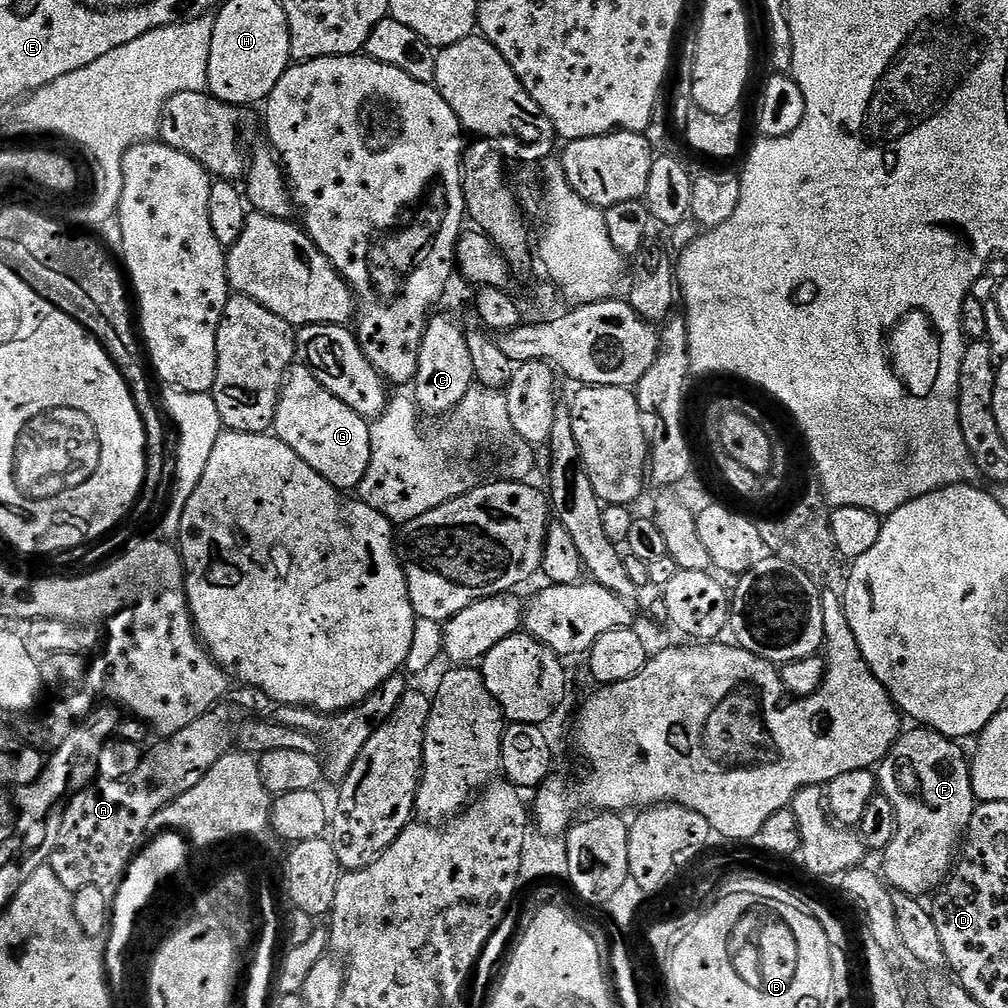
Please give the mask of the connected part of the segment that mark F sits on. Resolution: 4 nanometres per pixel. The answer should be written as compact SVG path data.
M912 726L912 729L901 731L900 736L896 740L896 745L889 750L887 758L881 760L878 765L878 788L882 795L888 799L894 806L896 811L896 833L890 842L890 846L885 848L882 853L884 859L884 868L882 867L882 876L885 881L895 891L905 892L917 898L924 898L927 892L935 893L947 881L953 867L954 861L958 856L958 849L961 847L962 841L965 839L968 827L970 826L970 818L974 815L978 807L978 801L974 794L974 786L971 785L971 767L969 757L964 757L964 752L959 743L951 740L949 736L938 734L933 728L925 728L923 726Z

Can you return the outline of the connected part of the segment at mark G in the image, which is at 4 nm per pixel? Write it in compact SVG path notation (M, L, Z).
M293 367L284 381L280 405L276 411L275 435L294 454L298 454L318 474L326 477L335 488L359 489L372 461L372 430L369 421L359 416L320 381L311 367Z

